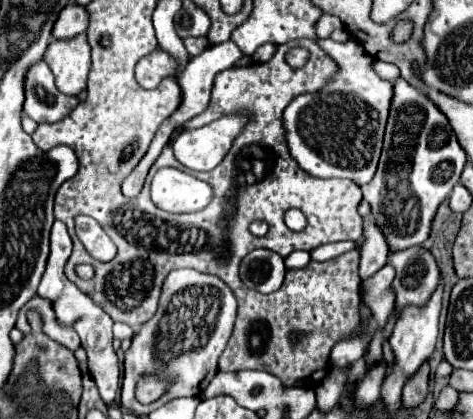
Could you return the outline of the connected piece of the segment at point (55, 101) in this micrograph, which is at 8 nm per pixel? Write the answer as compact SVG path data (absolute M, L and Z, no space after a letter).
M45 61L29 67L25 75L25 103L23 111L37 123L55 123L67 117L79 99L67 97L55 89L55 77Z

